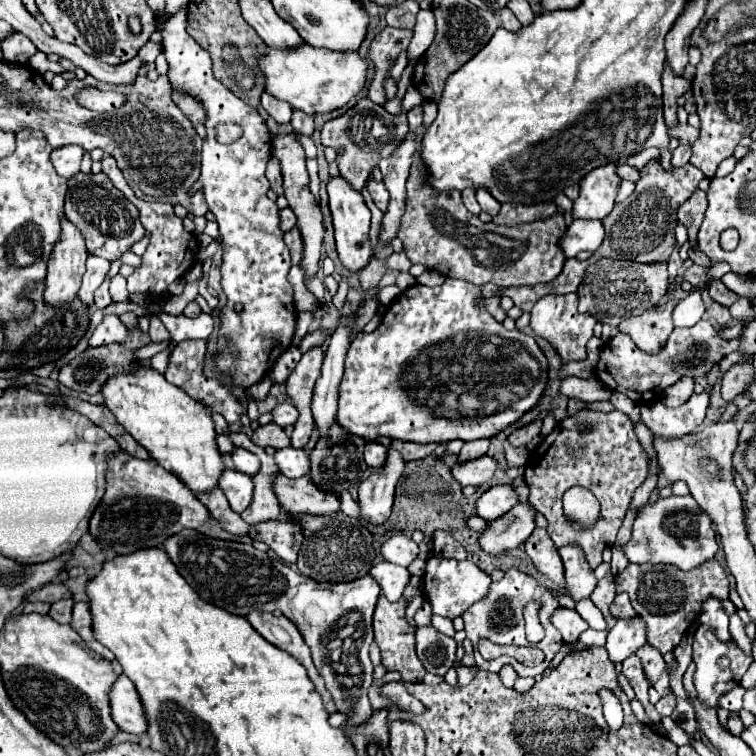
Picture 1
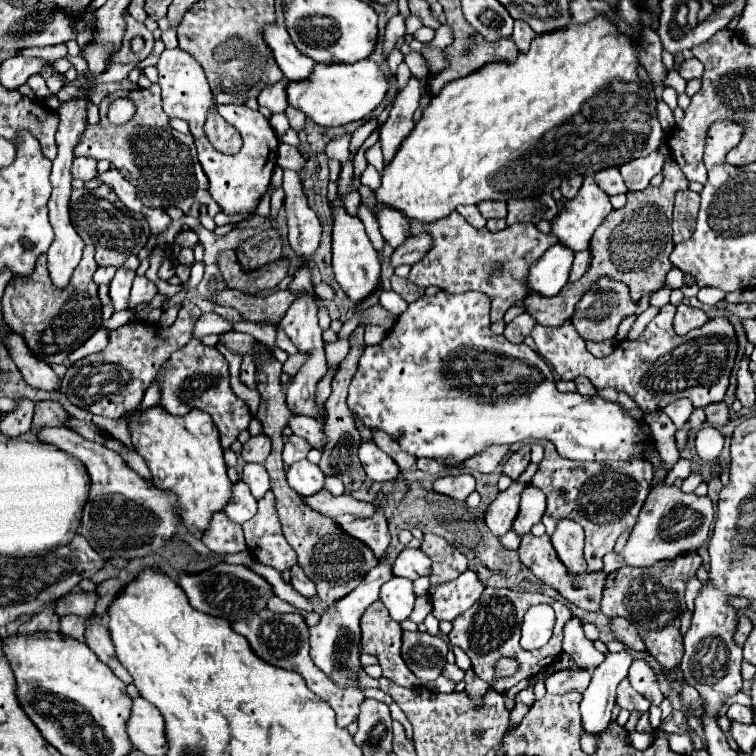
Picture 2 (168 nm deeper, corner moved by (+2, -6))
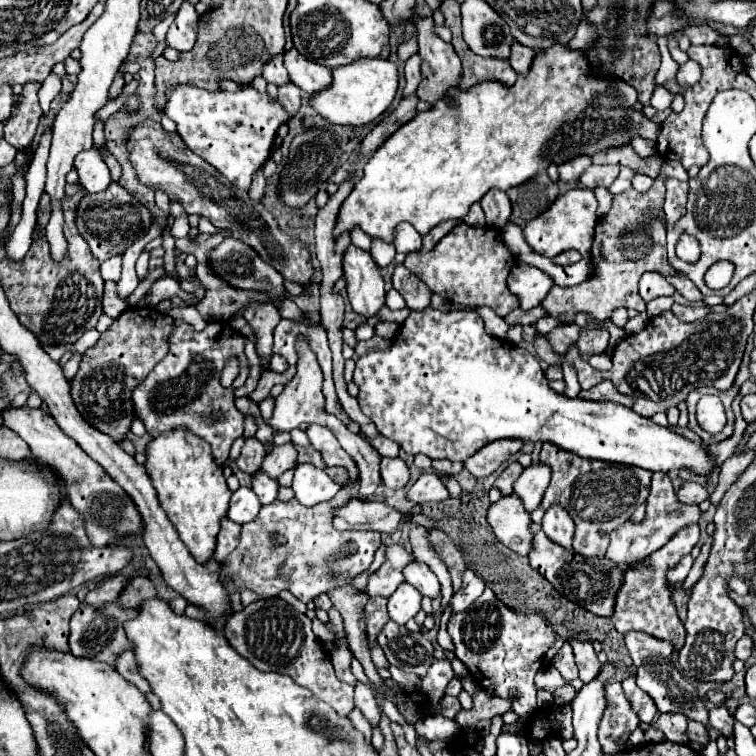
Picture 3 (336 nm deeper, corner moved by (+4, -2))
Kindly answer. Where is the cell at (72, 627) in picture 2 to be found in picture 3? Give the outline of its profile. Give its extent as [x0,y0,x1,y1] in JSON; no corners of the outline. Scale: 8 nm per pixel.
[69,602,135,666]

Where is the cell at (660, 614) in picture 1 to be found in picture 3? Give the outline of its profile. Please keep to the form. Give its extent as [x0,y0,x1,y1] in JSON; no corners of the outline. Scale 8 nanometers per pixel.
[611,524,699,652]

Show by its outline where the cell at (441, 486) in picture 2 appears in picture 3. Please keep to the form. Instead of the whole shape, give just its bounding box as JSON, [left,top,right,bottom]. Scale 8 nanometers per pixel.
[407,472,451,504]

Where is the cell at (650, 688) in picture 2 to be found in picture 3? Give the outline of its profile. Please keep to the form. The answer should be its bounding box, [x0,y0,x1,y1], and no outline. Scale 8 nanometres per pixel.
[623,676,657,724]

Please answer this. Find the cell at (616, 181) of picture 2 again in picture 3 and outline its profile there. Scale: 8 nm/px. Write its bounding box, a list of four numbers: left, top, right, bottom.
[579,164,620,188]

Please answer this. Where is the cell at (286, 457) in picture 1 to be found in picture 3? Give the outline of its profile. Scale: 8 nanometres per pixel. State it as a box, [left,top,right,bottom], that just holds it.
[291,464,341,506]

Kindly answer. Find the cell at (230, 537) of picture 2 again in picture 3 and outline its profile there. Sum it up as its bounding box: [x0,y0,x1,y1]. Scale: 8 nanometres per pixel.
[213,518,241,562]

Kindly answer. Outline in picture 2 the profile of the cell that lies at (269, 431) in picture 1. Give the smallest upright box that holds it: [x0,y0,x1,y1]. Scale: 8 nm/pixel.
[243,436,271,464]

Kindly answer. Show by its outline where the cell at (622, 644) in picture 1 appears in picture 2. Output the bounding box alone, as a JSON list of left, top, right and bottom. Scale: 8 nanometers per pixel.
[579,652,631,734]

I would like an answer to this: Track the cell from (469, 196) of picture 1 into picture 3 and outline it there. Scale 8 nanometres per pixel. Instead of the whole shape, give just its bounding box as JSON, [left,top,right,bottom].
[463,202,485,226]

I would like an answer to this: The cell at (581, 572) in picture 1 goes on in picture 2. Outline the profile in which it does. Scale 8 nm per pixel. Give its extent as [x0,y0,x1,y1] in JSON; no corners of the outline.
[551,520,587,574]

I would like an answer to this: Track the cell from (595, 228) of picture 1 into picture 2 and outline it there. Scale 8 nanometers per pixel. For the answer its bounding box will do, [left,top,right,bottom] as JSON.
[527,244,573,298]

